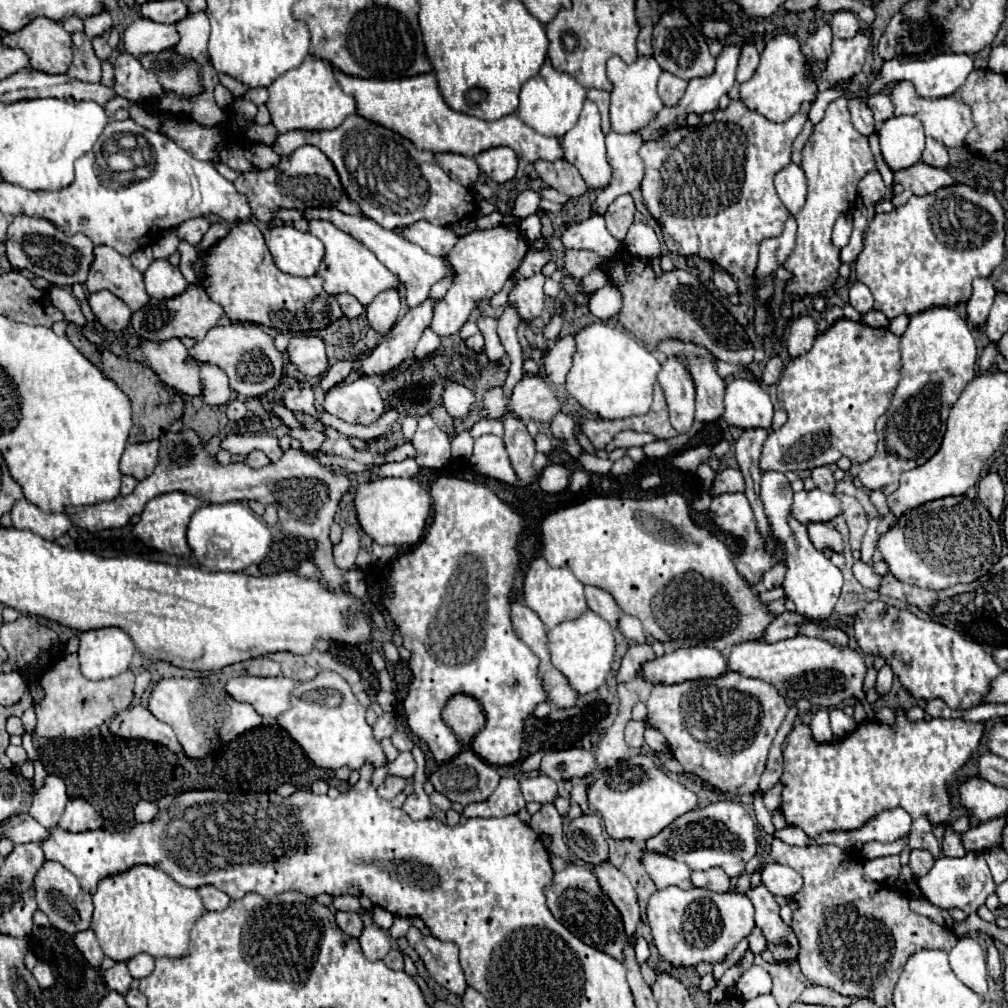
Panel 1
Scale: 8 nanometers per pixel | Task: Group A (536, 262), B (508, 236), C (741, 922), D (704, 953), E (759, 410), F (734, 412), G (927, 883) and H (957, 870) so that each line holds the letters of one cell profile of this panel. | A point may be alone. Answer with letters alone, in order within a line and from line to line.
A
B
C D
E F
G H

